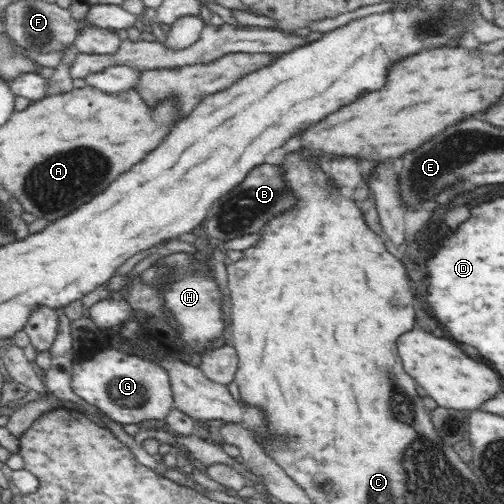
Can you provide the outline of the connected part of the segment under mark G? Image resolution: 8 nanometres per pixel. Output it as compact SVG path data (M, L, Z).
M104 350L88 360L76 364L70 374L70 387L80 398L104 411L110 418L120 424L139 424L142 422L164 421L170 411L175 408L173 403L171 378L166 369L154 362L146 362L136 356L128 356L118 350Z

